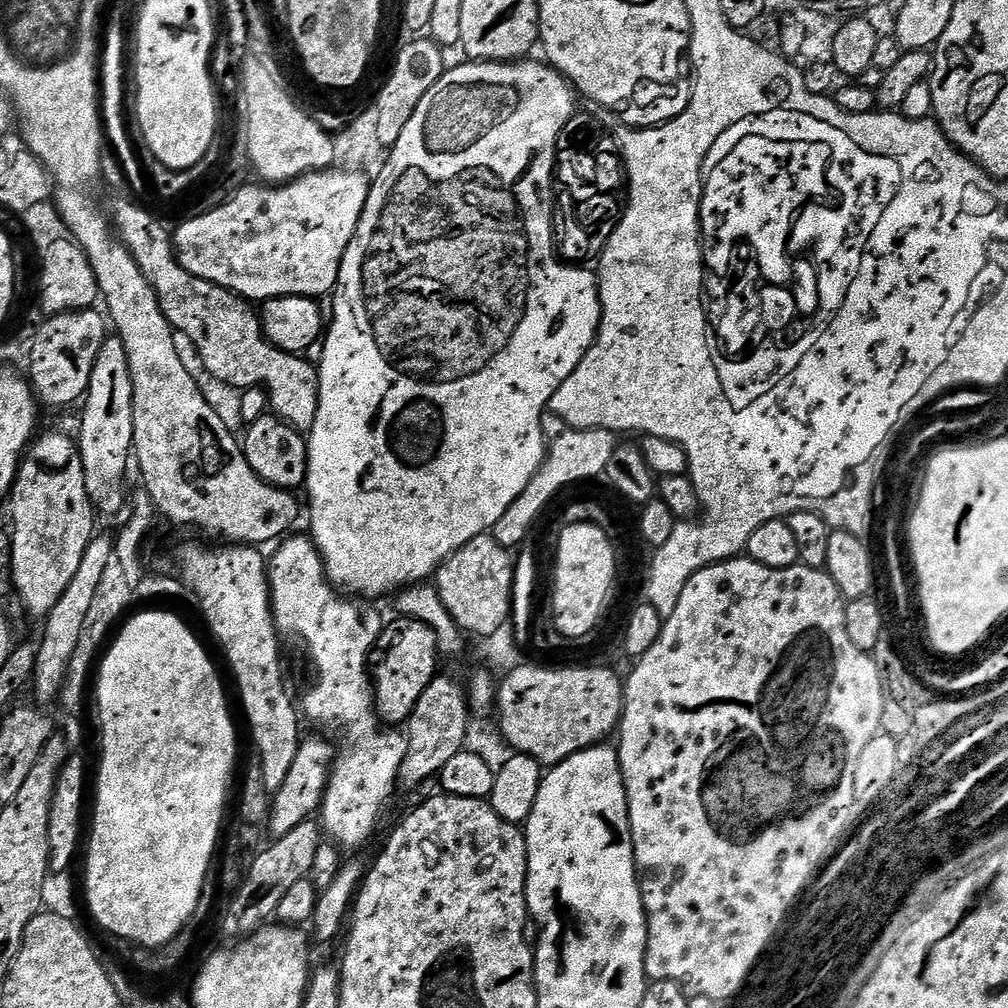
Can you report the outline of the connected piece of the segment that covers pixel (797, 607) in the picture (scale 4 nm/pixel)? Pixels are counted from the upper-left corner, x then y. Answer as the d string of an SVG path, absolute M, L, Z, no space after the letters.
M741 554L731 560L723 560L717 564L706 566L686 582L682 594L678 598L678 606L674 606L674 614L670 614L660 625L658 642L646 650L635 661L636 664L629 674L628 680L623 681L624 686L624 712L620 716L618 737L618 751L620 754L620 769L626 786L626 798L628 799L628 817L632 827L632 845L634 846L634 858L640 878L640 893L644 903L644 913L648 919L648 953L644 959L644 972L649 981L669 980L680 985L688 997L701 996L702 998L714 998L721 1002L731 1001L740 995L745 984L753 975L754 969L767 953L771 943L776 939L781 928L789 919L790 913L795 909L798 901L805 895L806 889L811 885L814 877L823 869L825 863L836 855L845 839L844 831L852 820L853 809L856 808L854 798L854 774L858 770L858 762L862 759L862 750L870 746L870 742L881 731L883 702L885 691L883 678L879 674L878 666L869 653L858 650L854 642L850 642L850 634L846 630L846 610L844 595L838 590L832 575L822 568L807 568L805 564L795 564L789 568L771 568L762 566L762 562L749 560L747 555Z

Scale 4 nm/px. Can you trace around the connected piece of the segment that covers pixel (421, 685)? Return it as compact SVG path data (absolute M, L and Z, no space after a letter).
M396 618L393 624L392 621L385 623L370 657L376 715L385 725L407 725L414 706L418 706L418 698L422 698L422 690L426 690L426 686L430 686L430 682L438 674L436 660L438 661L438 638L434 629L426 626L426 622Z

